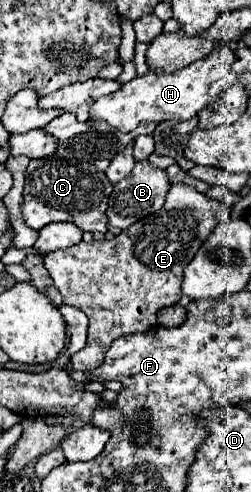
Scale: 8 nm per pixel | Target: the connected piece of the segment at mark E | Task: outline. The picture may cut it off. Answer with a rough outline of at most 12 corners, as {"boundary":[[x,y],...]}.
{"boundary":[[175,184],[113,240],[51,252],[89,318],[75,370],[157,326],[223,204]]}

